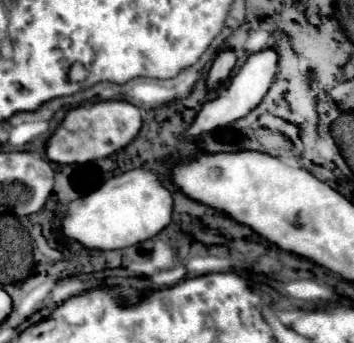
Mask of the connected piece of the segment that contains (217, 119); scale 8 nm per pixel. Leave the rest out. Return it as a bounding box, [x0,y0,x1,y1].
[185,49,279,137]

